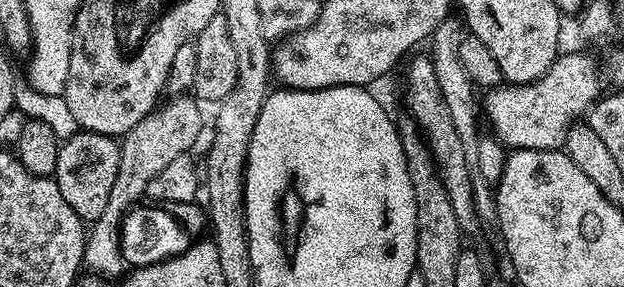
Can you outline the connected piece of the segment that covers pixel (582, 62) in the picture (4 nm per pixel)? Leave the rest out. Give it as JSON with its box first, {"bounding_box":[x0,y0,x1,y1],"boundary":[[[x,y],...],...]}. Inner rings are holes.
{"bounding_box":[483,53,602,151],"boundary":[[[562,53],[538,82],[502,84],[490,89],[483,104],[492,133],[510,151],[559,150],[567,132],[602,97],[601,70],[589,54]]]}

